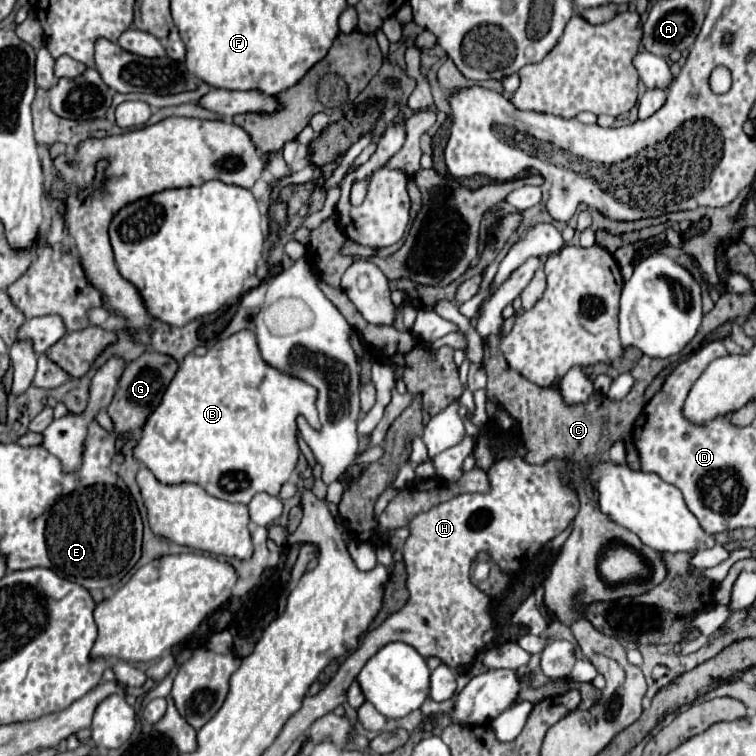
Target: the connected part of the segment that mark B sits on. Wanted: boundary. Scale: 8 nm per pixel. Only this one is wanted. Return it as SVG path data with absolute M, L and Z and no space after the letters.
M243 329L217 341L203 357L195 353L185 357L159 407L143 427L135 457L147 465L161 483L197 483L209 495L231 503L247 505L259 491L279 495L283 483L293 477L301 455L297 445L297 417L305 417L313 429L319 429L315 397L317 393L311 385L297 377L287 377L287 373L279 373L279 369L267 365L259 353L255 333Z

